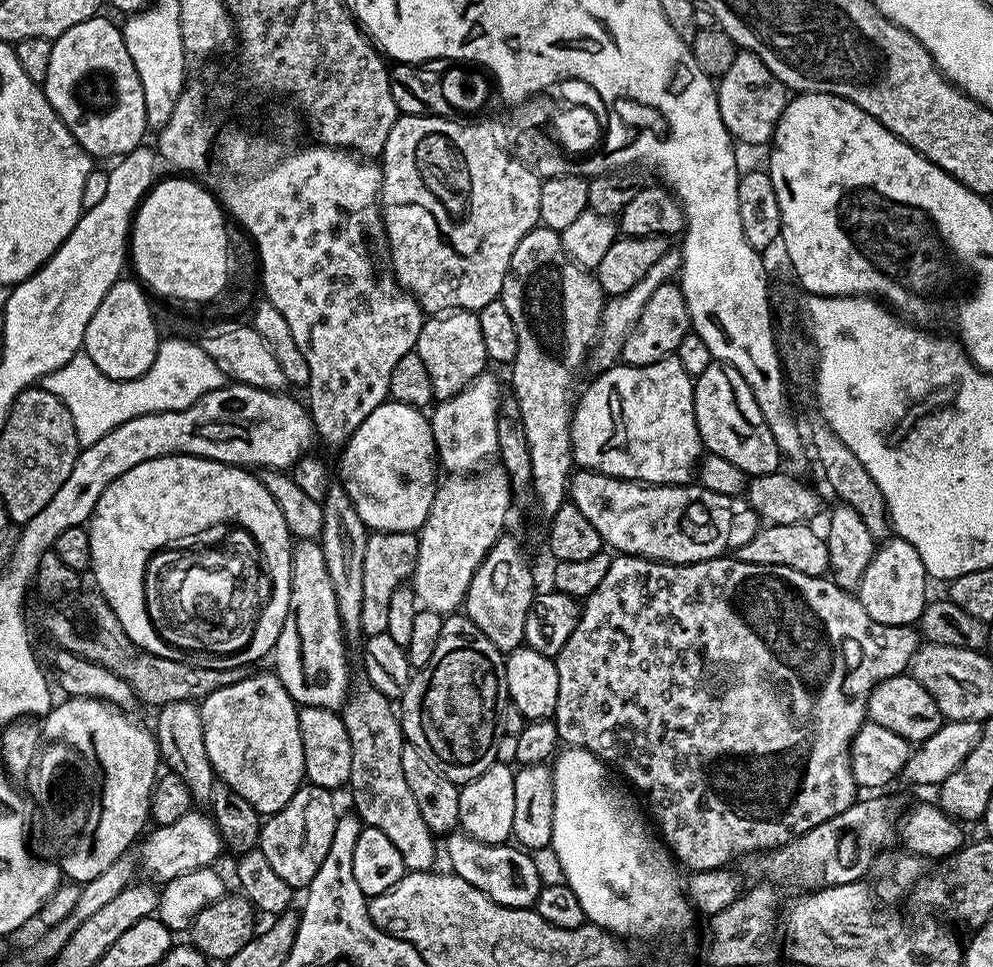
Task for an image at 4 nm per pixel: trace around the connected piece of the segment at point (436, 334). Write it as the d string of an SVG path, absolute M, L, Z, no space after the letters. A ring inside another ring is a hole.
M457 310L429 315L418 334L414 350L430 374L430 386L434 386L437 401L449 400L454 394L466 390L466 386L485 375L487 368L484 367L490 364L476 312Z

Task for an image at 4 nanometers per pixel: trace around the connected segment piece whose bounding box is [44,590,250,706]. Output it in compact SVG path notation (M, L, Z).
M81 591L73 595L65 606L64 612L52 612L44 620L44 628L52 635L51 643L70 654L78 654L78 658L86 658L90 662L98 662L98 666L106 666L110 674L126 681L135 697L146 704L163 706L170 702L205 700L214 690L222 690L222 686L230 686L234 682L242 682L250 675L249 665L237 668L195 668L192 664L183 664L170 658L155 656L141 650L122 630L122 622L118 622L118 614L110 610L99 591Z

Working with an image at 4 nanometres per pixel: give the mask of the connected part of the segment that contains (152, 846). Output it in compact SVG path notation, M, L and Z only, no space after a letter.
M193 810L182 814L178 822L170 822L170 826L156 826L150 836L145 835L138 851L138 868L144 871L149 881L163 886L169 880L178 878L182 874L190 874L190 870L198 870L215 865L220 852L225 851L224 841L220 838L220 831L211 815Z

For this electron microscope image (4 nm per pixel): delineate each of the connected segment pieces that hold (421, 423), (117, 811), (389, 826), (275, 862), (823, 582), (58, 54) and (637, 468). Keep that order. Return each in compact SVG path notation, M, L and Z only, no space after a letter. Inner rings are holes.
M389 398L354 430L341 452L339 483L365 526L372 532L419 533L438 487L431 419L421 409Z
M64 698L48 713L47 723L64 728L63 743L90 754L101 767L104 781L100 795L100 814L94 821L90 833L81 835L77 848L72 848L58 860L61 873L69 880L83 885L102 870L106 870L118 857L129 851L137 843L138 837L145 831L144 823L149 823L150 798L152 787L162 768L160 748L151 727L143 728L125 709L109 704L106 700L85 700L83 698Z
M367 682L353 687L348 693L342 709L346 734L350 734L350 778L347 787L352 788L352 804L355 815L369 828L382 830L398 854L402 854L402 862L409 872L426 872L433 867L438 856L438 840L426 822L422 813L418 811L418 801L414 798L410 786L406 786L406 778L402 774L402 750L405 746L404 729L401 728L397 709L393 701L386 694L382 694L376 687Z
M303 783L300 789L272 816L260 825L259 847L266 854L266 862L293 890L307 889L308 883L318 874L318 866L326 859L330 851L330 842L334 838L334 826L338 809L336 800L329 789Z
M616 554L598 590L583 597L574 632L554 657L558 670L556 729L567 747L593 752L648 799L647 811L650 816L652 811L651 819L660 839L668 845L673 857L688 867L689 873L714 870L731 865L732 856L744 856L747 852L763 854L781 848L856 803L858 785L852 773L850 749L852 739L866 723L868 695L886 678L905 675L917 647L915 627L899 628L874 622L859 598L840 588L827 575L811 576L790 570L790 566L762 566L735 558L703 560L697 564L663 564L641 556Z
M97 14L70 26L52 41L50 70L46 70L44 97L54 106L60 121L93 158L119 158L141 147L144 131L149 131L146 100L134 60L126 50L124 33Z
M675 355L650 366L631 368L620 362L595 377L597 380L579 393L572 414L572 458L581 469L639 480L642 484L686 484L702 459L702 445L694 418L693 377Z

